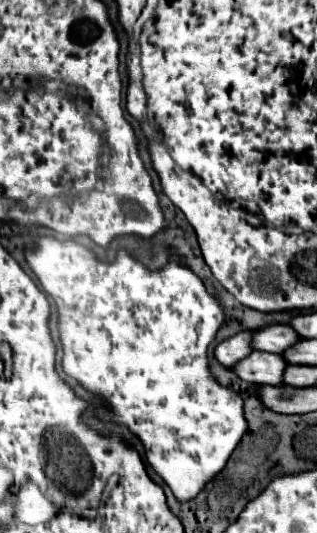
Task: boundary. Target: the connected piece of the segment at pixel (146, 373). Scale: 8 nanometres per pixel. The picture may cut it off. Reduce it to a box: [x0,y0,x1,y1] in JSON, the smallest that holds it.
[26,237,248,501]

